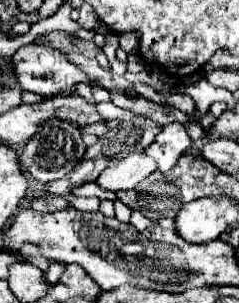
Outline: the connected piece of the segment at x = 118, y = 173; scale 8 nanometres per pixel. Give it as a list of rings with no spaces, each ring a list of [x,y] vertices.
[[[130,154],[122,158],[114,168],[110,166],[106,172],[102,172],[102,188],[110,192],[130,190],[154,170],[156,162],[152,162],[152,158],[146,154]]]

